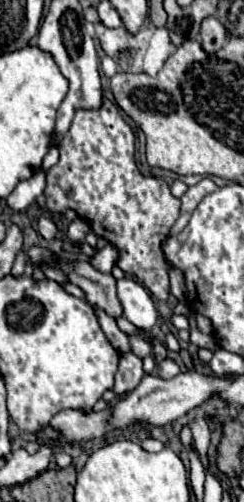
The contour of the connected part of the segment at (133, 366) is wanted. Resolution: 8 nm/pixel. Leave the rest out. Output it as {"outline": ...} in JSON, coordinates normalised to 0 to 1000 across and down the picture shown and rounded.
{"outline":[[[541,701],[496,703],[467,785],[475,785],[475,789],[508,789],[508,785],[541,781],[541,777],[574,765],[582,749],[590,749],[582,715]]]}

